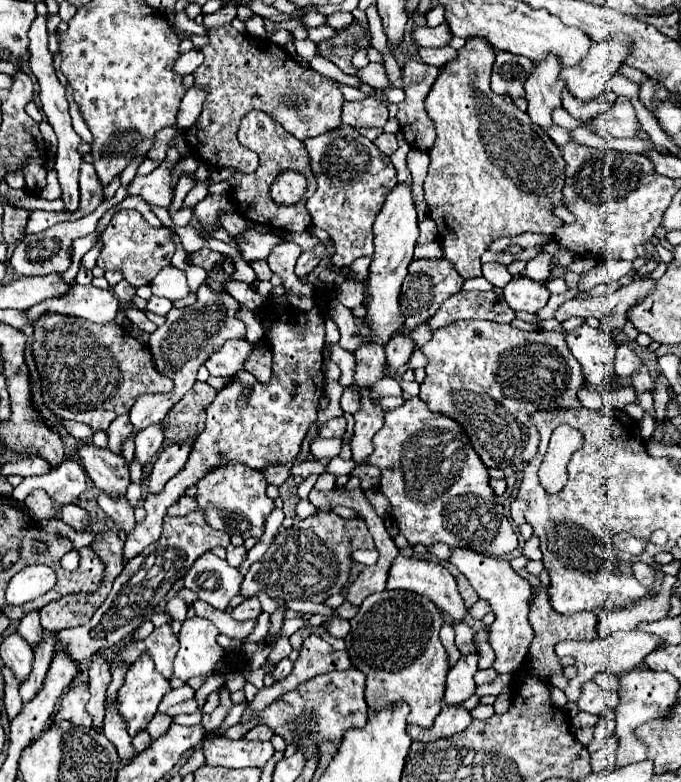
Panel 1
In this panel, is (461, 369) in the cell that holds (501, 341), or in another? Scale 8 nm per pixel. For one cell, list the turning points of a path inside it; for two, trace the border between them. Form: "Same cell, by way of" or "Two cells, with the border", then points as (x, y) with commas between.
Same cell, by way of (494, 347), (465, 352)

